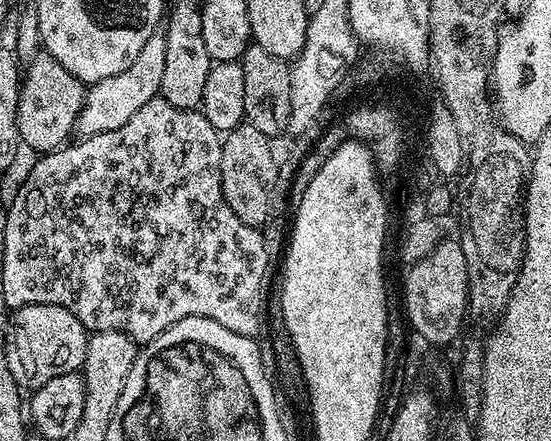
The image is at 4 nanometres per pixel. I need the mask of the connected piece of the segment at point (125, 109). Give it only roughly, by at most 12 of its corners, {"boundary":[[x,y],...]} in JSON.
{"boundary":[[157,32],[134,62],[84,93],[81,137],[126,126],[161,95],[166,46]]}

